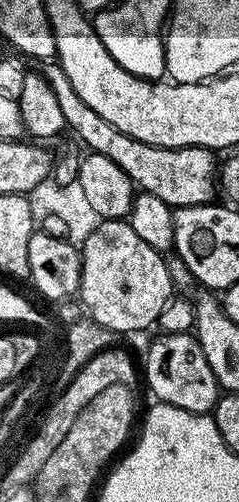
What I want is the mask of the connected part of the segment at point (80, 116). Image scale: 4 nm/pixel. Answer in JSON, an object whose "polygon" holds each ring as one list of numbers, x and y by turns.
{"polygon":[[45,61,40,64,39,74,51,85,59,106,63,112,63,121,66,128,74,131,83,142,89,146,88,150,94,155,108,157,115,161,123,173,133,183,134,188,140,189,144,194,159,198,171,208,190,207,191,205,207,204,212,202,217,194,217,172,219,169,216,155,208,147,160,147,139,141,123,129,115,129,111,121,106,121,75,93,67,73,63,73,60,63]]}

